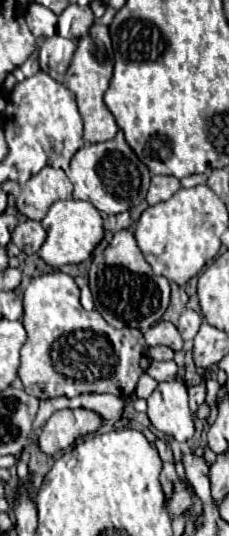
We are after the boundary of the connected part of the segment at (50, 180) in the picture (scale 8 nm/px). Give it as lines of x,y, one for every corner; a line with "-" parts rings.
46,166
26,182
16,200
18,210
30,220
42,220
56,200
72,196
72,182
62,168

